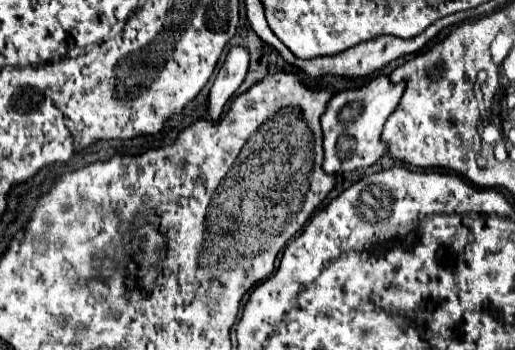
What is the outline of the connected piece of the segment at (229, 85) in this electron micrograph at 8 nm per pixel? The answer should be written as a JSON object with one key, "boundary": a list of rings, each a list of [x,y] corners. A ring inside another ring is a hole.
{"boundary":[[[242,46],[230,48],[224,64],[220,66],[220,72],[218,72],[216,82],[210,90],[210,96],[208,96],[208,112],[210,112],[212,120],[218,120],[226,100],[244,82],[246,70],[248,70],[248,50]]]}

